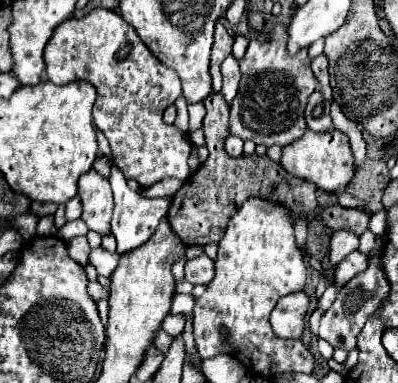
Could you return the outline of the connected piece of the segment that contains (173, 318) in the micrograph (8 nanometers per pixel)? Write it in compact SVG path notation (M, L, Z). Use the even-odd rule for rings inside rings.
M167 315L161 327L163 327L171 337L177 337L177 335L183 331L183 327L185 327L185 317L183 317L183 315Z

